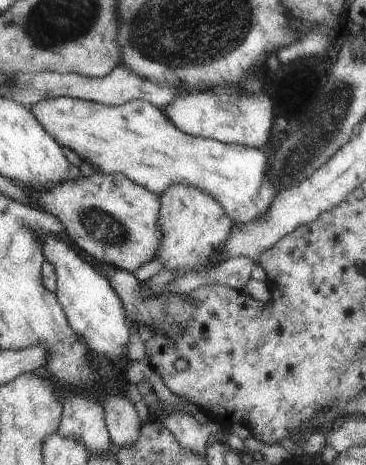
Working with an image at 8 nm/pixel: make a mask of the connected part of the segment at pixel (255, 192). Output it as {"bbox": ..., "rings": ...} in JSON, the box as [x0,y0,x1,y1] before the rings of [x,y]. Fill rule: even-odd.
{"bbox":[30,96,277,223],"rings":[[[59,96],[45,99],[30,108],[39,119],[39,123],[45,127],[45,131],[48,131],[49,135],[61,144],[61,147],[73,149],[95,171],[109,175],[124,175],[127,179],[133,180],[133,183],[148,188],[157,196],[173,183],[191,185],[217,200],[232,223],[255,221],[257,217],[267,212],[269,205],[277,196],[273,182],[267,181],[267,165],[265,165],[265,155],[261,153],[261,149],[233,144],[225,145],[215,140],[187,135],[177,129],[163,115],[160,108],[153,104],[131,100],[121,105],[103,105],[79,98]]]}

